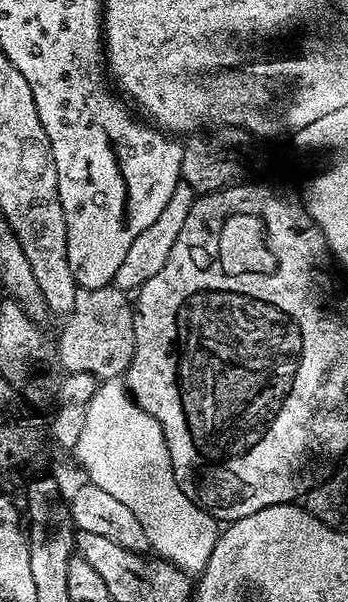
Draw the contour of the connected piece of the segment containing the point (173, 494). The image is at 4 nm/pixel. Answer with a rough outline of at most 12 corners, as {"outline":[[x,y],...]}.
{"outline":[[106,380],[74,445],[150,550],[201,575],[220,523],[176,484],[160,424]]}

